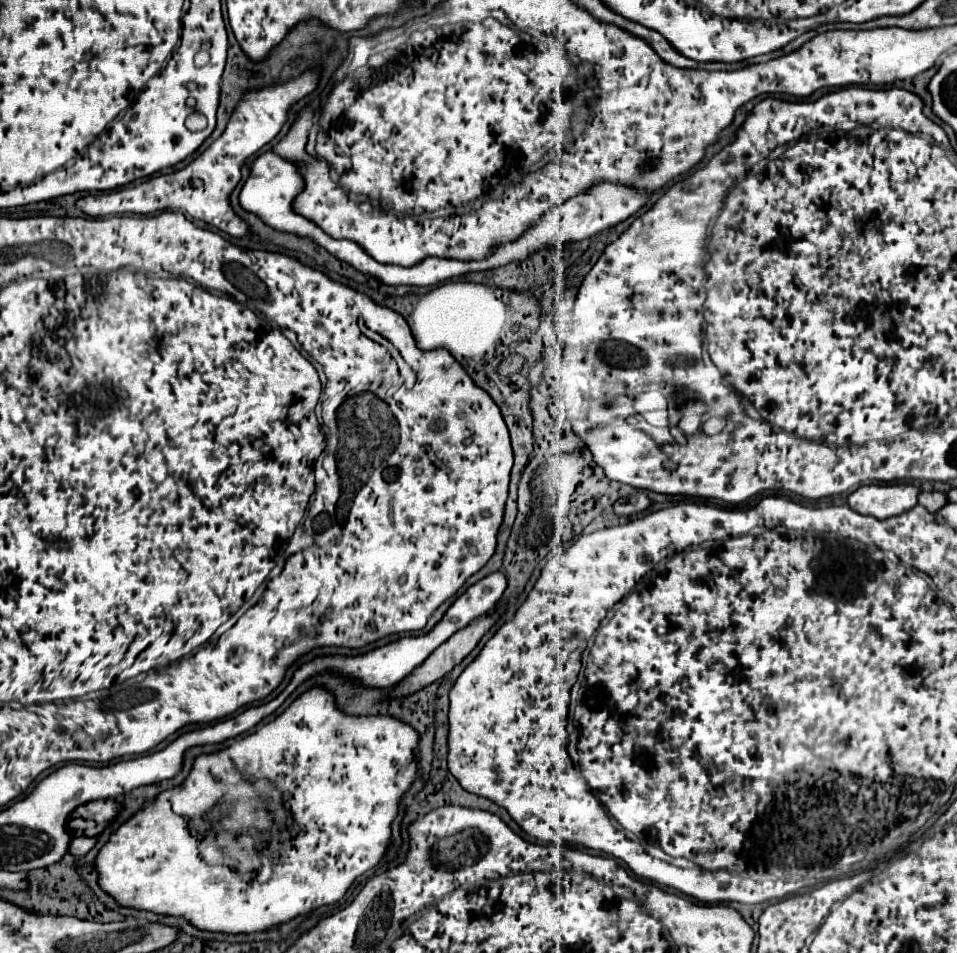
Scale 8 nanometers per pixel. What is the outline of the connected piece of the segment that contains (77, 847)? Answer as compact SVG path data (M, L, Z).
M85 836L73 838L73 840L71 840L71 846L69 846L69 852L71 852L73 856L85 856L95 844L97 844L97 838L85 838Z

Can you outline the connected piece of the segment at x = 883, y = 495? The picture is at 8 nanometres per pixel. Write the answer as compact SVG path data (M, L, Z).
M883 484L883 486L861 486L849 498L847 504L859 514L875 518L893 518L917 504L919 488L913 484Z

